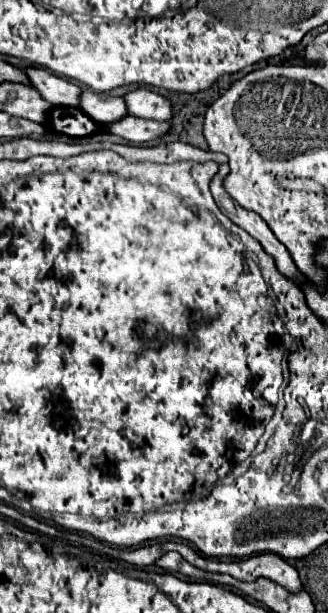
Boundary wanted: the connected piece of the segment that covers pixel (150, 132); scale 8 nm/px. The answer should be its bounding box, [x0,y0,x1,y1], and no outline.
[102,115,170,143]

